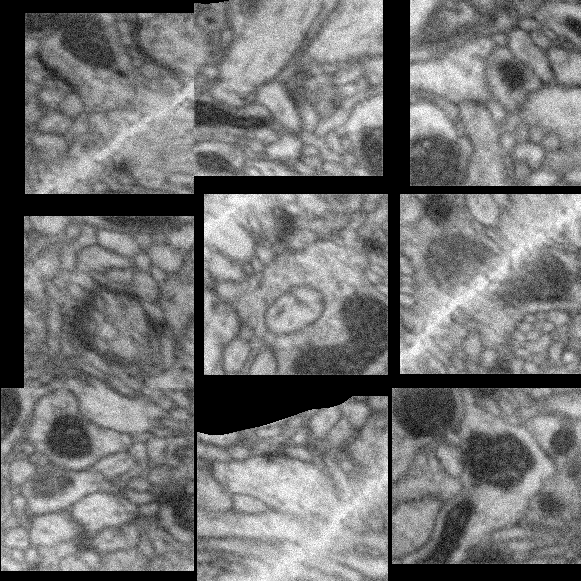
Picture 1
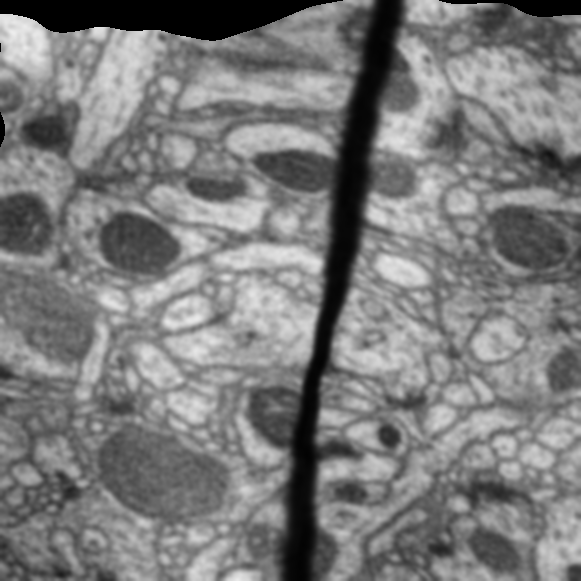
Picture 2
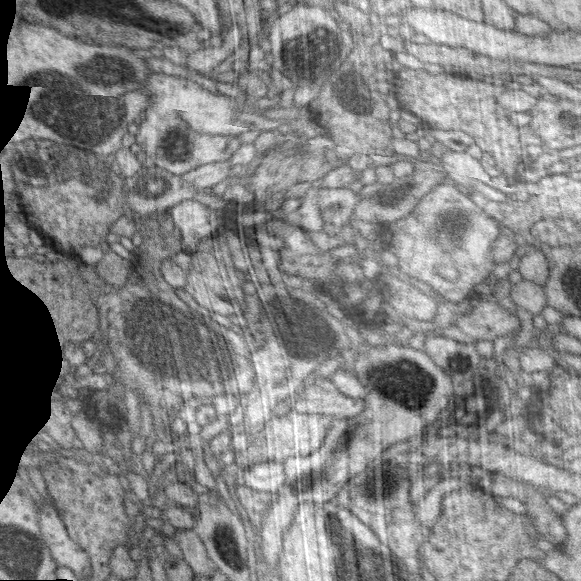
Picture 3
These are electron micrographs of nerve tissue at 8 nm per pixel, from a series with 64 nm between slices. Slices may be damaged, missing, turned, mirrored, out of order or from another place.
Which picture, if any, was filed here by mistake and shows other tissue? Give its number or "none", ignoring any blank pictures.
none

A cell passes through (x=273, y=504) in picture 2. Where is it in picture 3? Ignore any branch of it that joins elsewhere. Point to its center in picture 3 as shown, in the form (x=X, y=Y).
(x=297, y=434)

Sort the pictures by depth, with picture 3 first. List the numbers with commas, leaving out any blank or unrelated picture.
3, 1, 2

